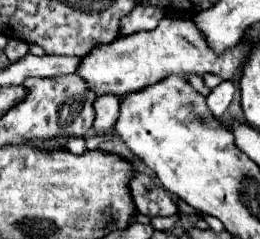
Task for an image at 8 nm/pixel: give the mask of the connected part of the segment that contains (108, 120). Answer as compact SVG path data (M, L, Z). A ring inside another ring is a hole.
M104 94L100 98L96 98L94 102L96 108L96 120L94 120L94 128L106 130L113 128L118 118L118 108L120 108L120 98L114 94Z

